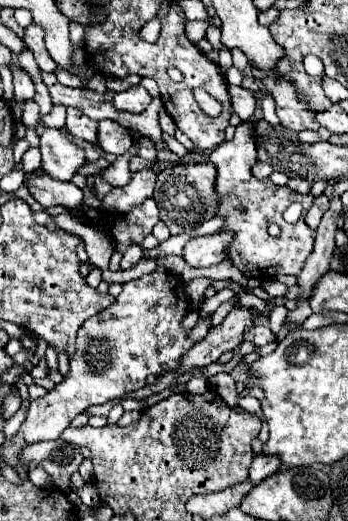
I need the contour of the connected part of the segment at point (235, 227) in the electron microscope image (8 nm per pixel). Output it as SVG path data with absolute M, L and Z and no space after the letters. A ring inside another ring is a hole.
M243 122L235 128L235 138L231 142L223 142L217 146L209 160L217 166L217 192L221 196L219 216L225 218L223 230L235 232L231 242L231 252L227 260L237 266L245 276L253 278L273 278L277 274L299 274L303 262L313 250L315 230L311 230L303 218L297 224L287 224L283 220L283 210L295 202L301 202L303 212L311 208L311 194L297 194L287 186L275 186L271 180L255 178L251 174L251 166L257 162L257 146L255 146L255 126L253 122ZM277 222L281 226L281 236L271 238L267 234L267 224Z

